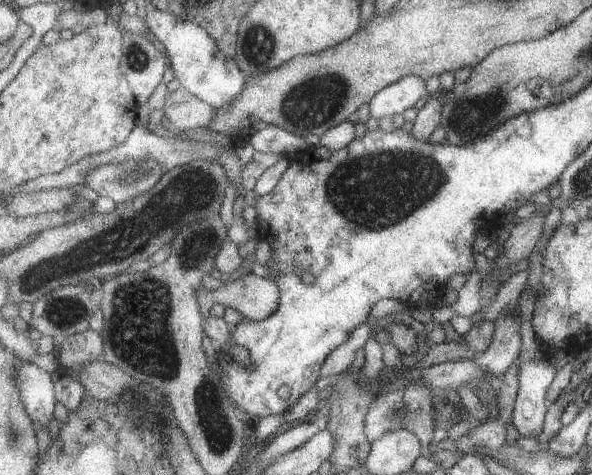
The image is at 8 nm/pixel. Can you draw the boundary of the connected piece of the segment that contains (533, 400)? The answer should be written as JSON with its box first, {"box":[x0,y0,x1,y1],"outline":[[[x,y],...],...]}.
{"box":[513,359,556,439],"outline":[[[547,359],[520,362],[513,424],[521,436],[539,439],[548,406],[546,391],[556,372]]]}

